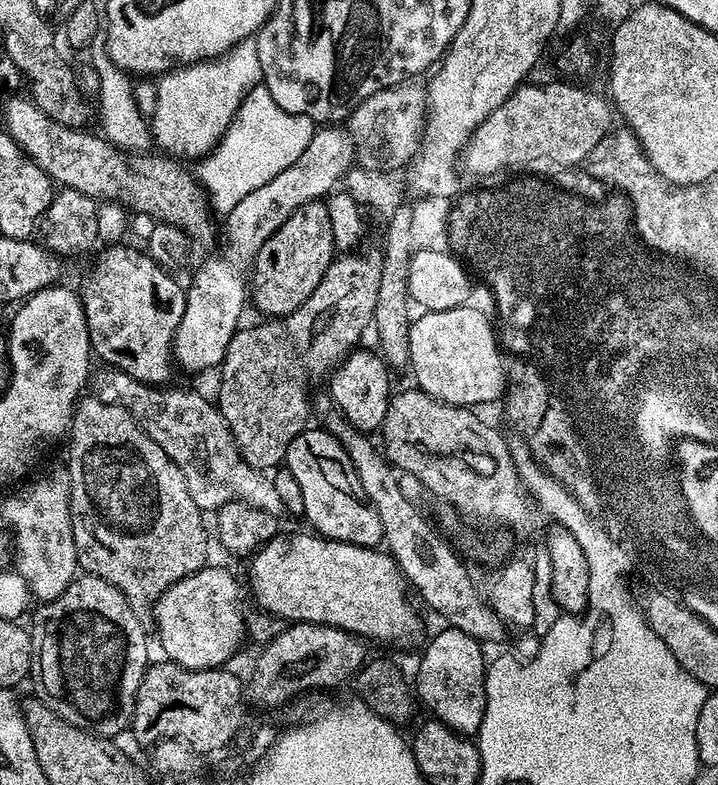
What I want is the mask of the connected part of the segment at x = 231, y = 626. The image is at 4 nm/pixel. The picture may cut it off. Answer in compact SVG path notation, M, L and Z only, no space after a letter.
M205 566L192 576L178 581L160 595L154 605L154 621L156 620L156 636L160 639L160 648L171 663L189 668L218 668L227 665L228 659L236 652L236 647L246 640L244 628L245 609L240 608L240 584L224 568Z

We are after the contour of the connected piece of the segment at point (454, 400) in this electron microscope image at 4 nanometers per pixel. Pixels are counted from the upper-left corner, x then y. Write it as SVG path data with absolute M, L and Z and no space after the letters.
M472 307L451 308L441 312L425 311L420 314L424 316L416 316L411 321L411 328L408 329L410 372L414 377L415 387L441 400L443 404L477 406L476 404L488 404L491 400L499 401L510 384L509 373L504 373L506 356L498 343L497 329L493 321L492 324L488 321L486 313Z

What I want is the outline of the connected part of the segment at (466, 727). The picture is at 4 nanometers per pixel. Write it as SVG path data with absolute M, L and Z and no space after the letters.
M441 627L441 632L429 642L420 656L414 676L414 692L419 703L429 708L435 719L441 720L462 736L475 737L484 721L486 710L486 659L481 641L457 628Z

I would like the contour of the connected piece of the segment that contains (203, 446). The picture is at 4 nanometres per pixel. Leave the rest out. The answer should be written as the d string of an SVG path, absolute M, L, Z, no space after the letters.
M104 366L101 369L97 376L95 373L91 377L91 391L101 400L122 405L145 434L166 450L174 466L182 470L194 506L212 514L226 506L226 502L246 502L277 517L284 512L272 476L244 461L226 418L213 401L211 404L202 393L191 392L188 388L143 384L117 368Z

